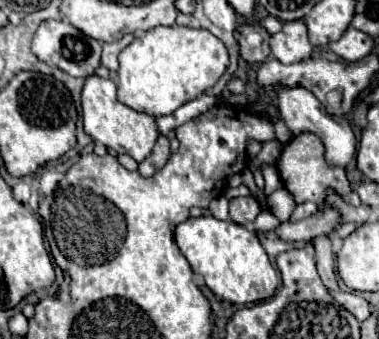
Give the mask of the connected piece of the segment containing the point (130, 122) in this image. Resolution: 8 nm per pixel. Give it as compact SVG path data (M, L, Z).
M90 75L82 89L82 115L84 115L84 131L94 139L104 143L106 147L116 149L120 155L126 153L134 157L138 163L144 161L160 137L156 119L144 113L136 113L134 109L122 105L116 99L116 83L112 79L102 79L98 75Z

